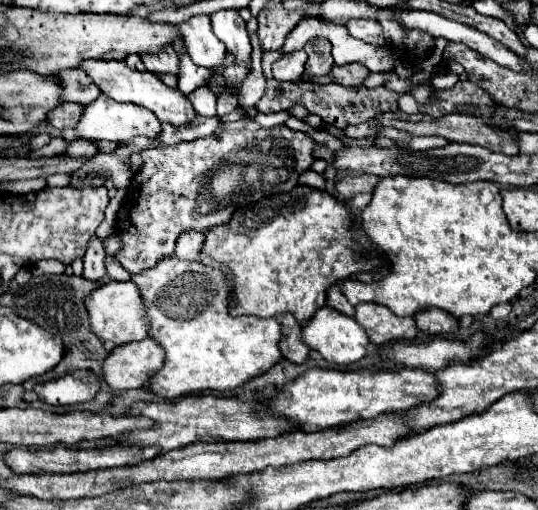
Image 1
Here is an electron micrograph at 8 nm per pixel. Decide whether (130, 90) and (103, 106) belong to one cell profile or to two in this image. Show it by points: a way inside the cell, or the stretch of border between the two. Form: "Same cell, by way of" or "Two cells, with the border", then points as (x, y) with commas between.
Two cells, with the border (102, 93), (112, 98), (115, 102), (137, 104), (137, 106), (151, 110), (162, 123)

